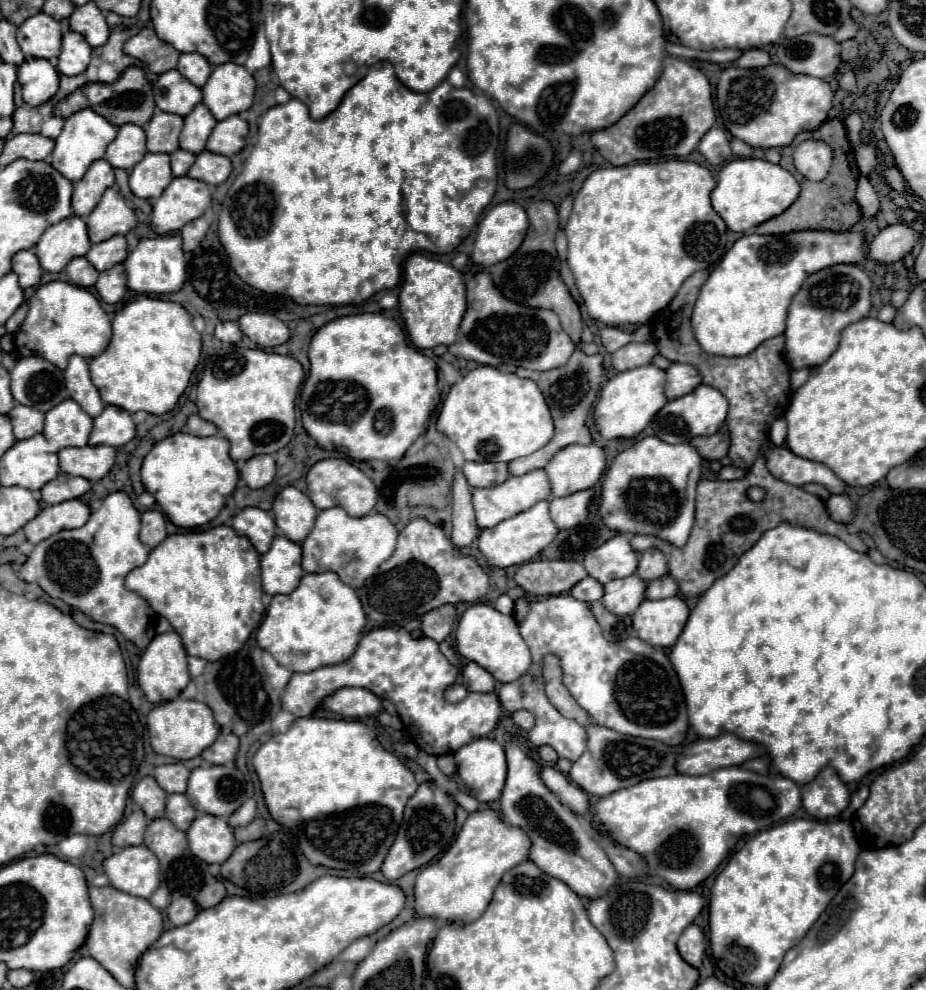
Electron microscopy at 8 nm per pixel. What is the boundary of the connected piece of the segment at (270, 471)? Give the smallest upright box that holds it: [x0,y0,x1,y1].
[240,457,276,489]

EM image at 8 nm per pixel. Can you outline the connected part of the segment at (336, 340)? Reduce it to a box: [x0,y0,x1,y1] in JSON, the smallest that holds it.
[300,313,438,461]

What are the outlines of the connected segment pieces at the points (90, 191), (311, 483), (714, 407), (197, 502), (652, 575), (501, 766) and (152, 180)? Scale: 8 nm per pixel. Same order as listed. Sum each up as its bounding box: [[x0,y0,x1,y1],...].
[[72,159,114,217],[306,457,378,517],[652,385,728,443],[142,433,238,529],[636,549,668,581],[454,737,506,803],[130,153,170,199]]

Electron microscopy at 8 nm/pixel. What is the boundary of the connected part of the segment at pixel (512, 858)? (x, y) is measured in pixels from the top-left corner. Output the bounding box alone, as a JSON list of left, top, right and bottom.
[416,809,530,923]

